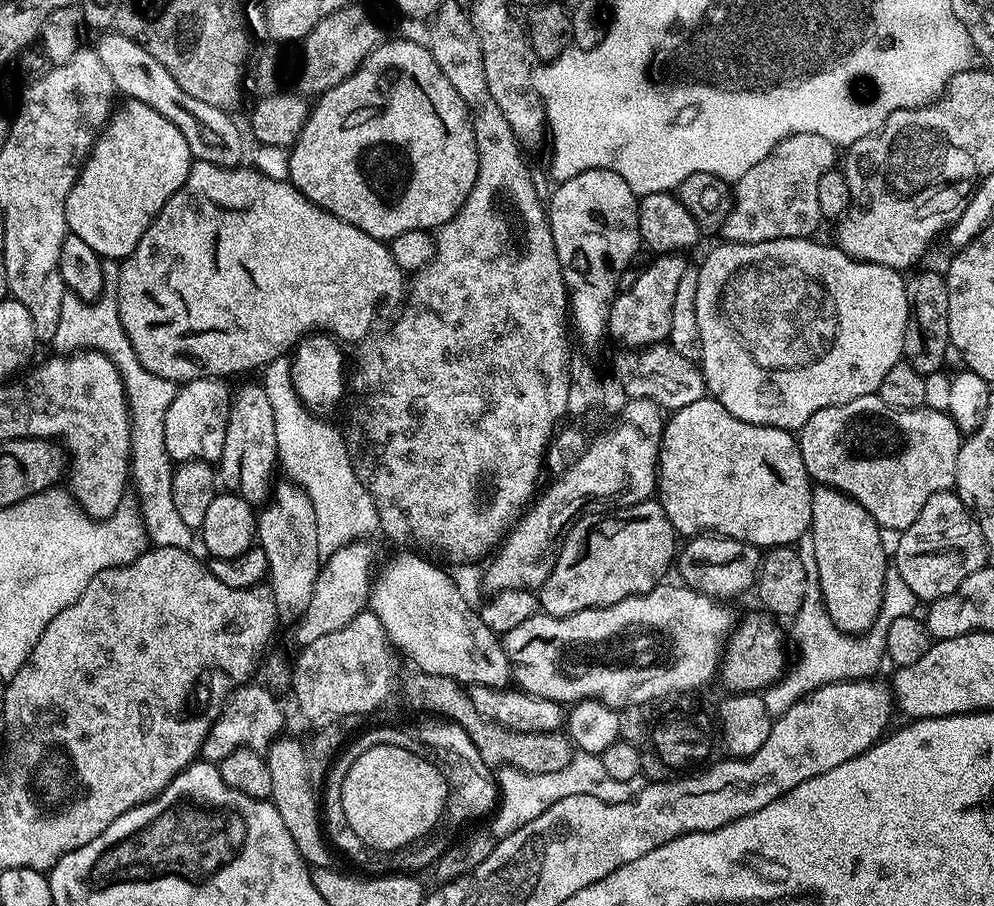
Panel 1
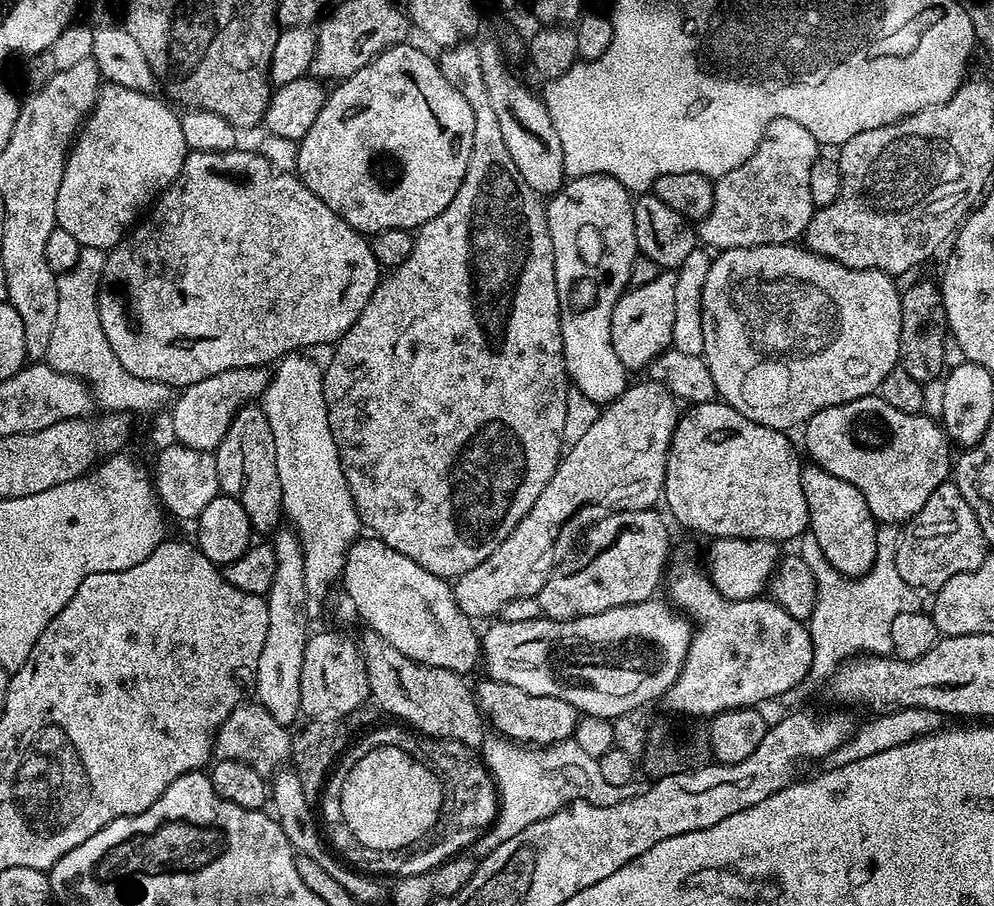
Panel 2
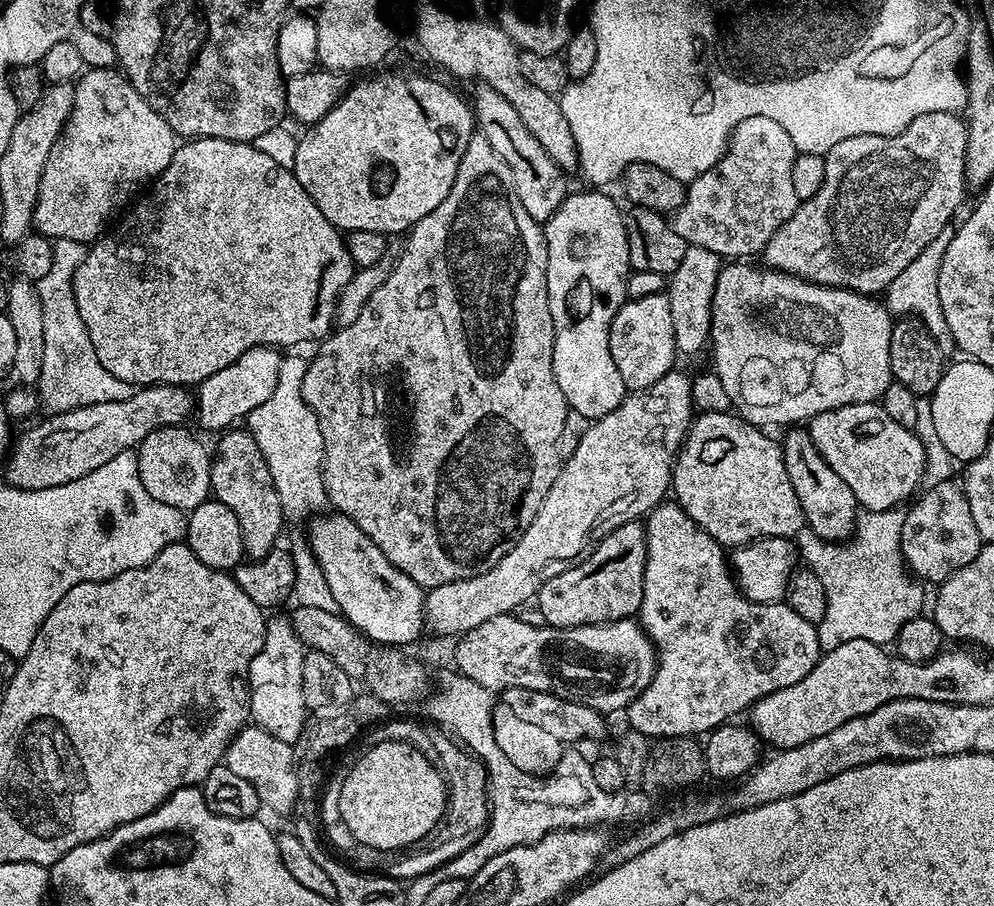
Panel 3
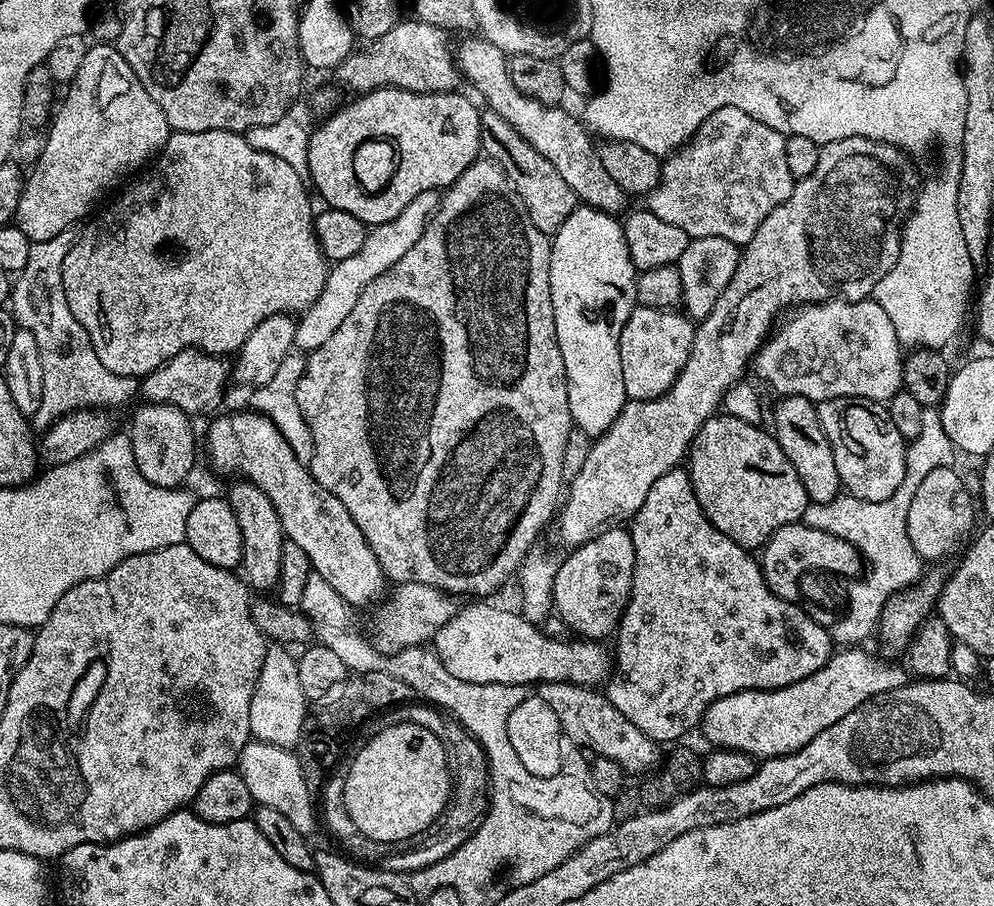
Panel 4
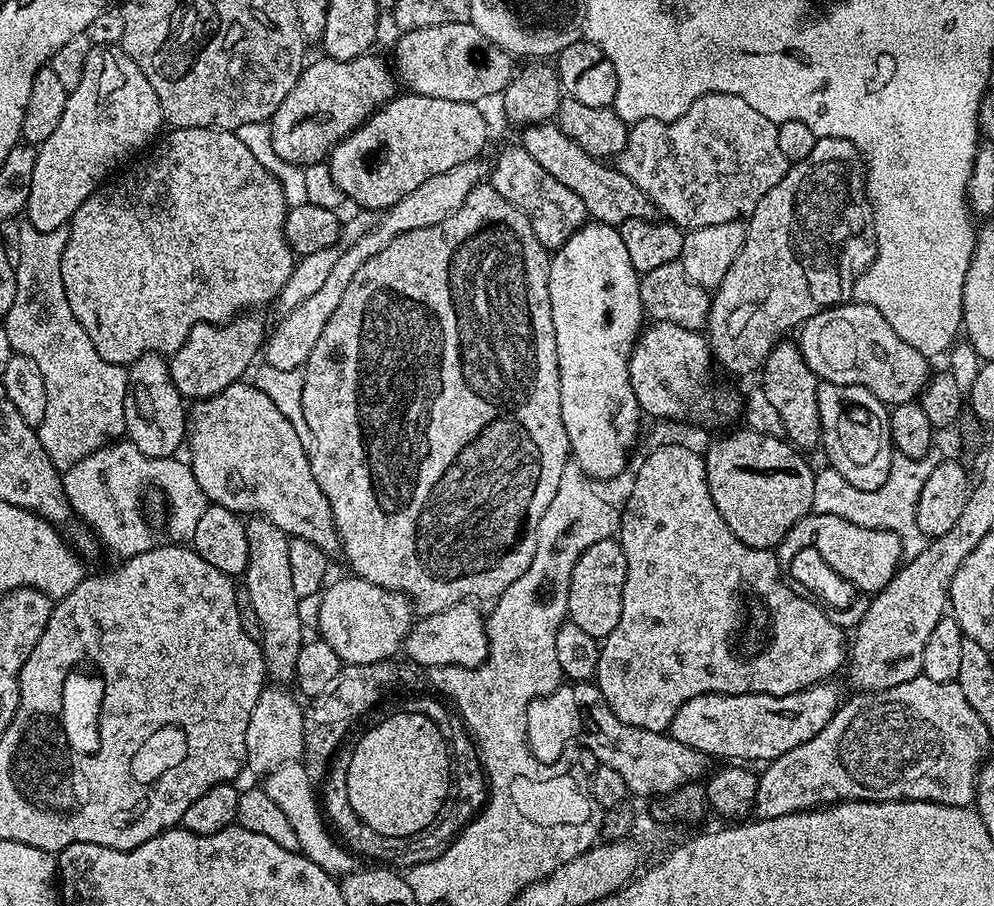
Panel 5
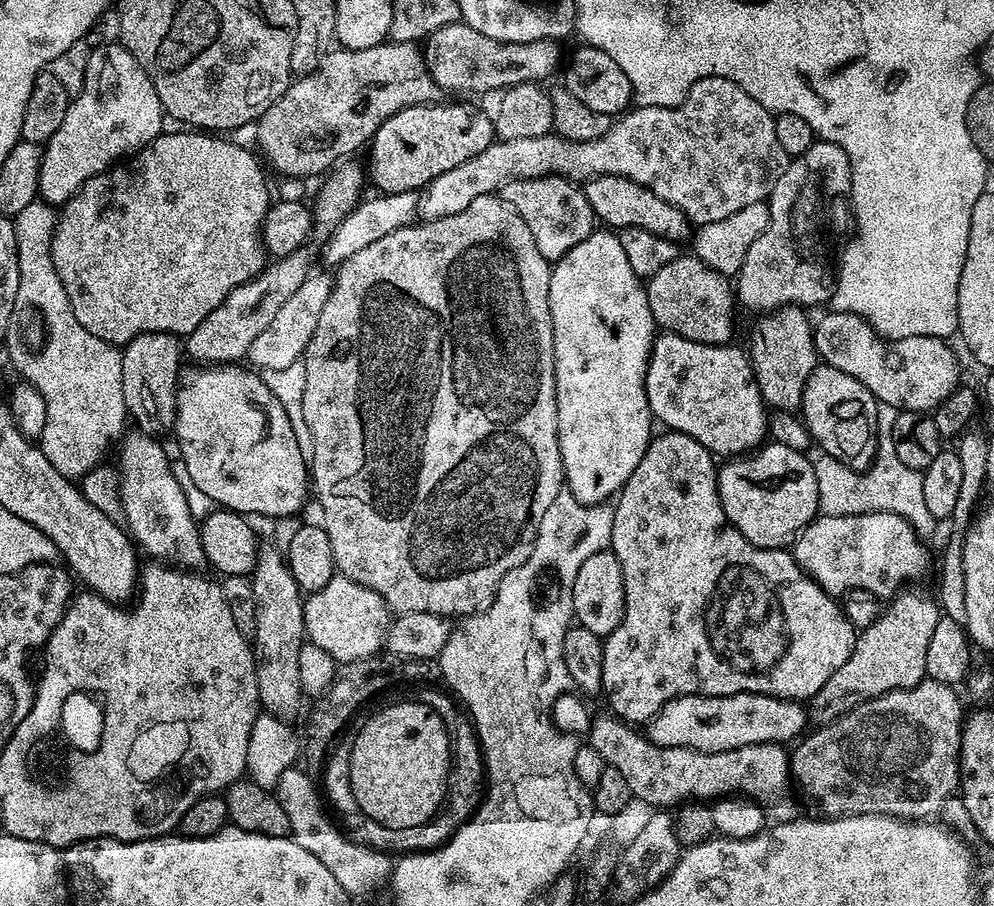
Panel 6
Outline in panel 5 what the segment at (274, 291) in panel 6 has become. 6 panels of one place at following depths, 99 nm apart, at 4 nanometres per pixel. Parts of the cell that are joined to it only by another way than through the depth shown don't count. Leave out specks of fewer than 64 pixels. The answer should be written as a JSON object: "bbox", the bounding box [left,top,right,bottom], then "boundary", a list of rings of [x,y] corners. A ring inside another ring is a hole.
{"bbox":[170,314,266,402],"boundary":[[[241,314],[226,321],[224,324],[199,324],[194,326],[194,330],[190,330],[186,342],[179,350],[171,353],[170,356],[172,381],[181,396],[192,402],[205,400],[208,396],[218,394],[226,386],[237,383],[243,377],[240,375],[248,367],[251,369],[257,363],[258,357],[261,355],[266,343],[266,330],[264,332],[264,320],[262,317],[248,315],[252,314]]]}

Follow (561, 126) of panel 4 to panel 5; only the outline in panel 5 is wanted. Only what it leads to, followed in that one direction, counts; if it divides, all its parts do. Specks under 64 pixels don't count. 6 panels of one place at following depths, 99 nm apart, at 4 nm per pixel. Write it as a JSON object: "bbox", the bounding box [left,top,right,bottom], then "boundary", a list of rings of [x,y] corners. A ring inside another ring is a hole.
{"bbox":[519,122,658,226],"boundary":[[[549,122],[525,127],[519,134],[519,143],[546,170],[546,174],[554,174],[562,186],[574,190],[578,198],[586,205],[589,217],[598,224],[618,226],[622,222],[630,222],[630,218],[651,220],[657,215],[658,209],[652,200],[626,174],[622,174],[611,163],[592,156],[578,142],[571,140],[560,129],[559,124]]]}

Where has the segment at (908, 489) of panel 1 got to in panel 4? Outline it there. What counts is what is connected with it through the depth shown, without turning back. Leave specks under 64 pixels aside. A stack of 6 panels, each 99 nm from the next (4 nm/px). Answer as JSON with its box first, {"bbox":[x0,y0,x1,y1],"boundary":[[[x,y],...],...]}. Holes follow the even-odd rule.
{"bbox":[816,396,908,502],"boundary":[[[853,396],[822,400],[819,401],[816,413],[830,442],[830,450],[834,450],[834,466],[838,466],[840,482],[847,495],[857,496],[866,502],[882,502],[890,498],[898,486],[902,486],[902,478],[906,478],[908,444],[898,432],[898,426],[894,426],[887,407],[881,401]]]}

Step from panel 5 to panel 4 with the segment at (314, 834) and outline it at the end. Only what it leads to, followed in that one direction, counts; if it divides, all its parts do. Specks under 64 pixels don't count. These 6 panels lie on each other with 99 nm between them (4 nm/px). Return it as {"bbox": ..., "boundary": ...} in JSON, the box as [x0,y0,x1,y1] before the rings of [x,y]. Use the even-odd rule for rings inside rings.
{"bbox":[238,739,318,838],"boundary":[[[253,739],[240,752],[238,771],[246,782],[246,790],[250,790],[253,801],[259,807],[278,810],[278,814],[284,814],[290,820],[294,830],[298,830],[305,838],[311,837],[316,820],[318,824],[318,812],[312,809],[314,794],[306,786],[300,758],[295,751]]]}

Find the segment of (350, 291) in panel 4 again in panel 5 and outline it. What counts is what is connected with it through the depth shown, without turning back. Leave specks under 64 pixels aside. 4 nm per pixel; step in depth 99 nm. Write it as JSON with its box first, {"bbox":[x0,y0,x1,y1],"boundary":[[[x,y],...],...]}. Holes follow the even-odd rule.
{"bbox":[262,158,490,370],"boundary":[[[477,158],[470,162],[462,162],[462,166],[453,166],[442,174],[434,174],[434,178],[426,178],[422,186],[410,190],[406,198],[402,198],[383,213],[384,216],[375,221],[372,231],[367,232],[358,240],[353,240],[345,247],[339,258],[334,262],[334,270],[326,274],[326,282],[319,287],[310,298],[306,298],[290,315],[279,321],[280,325],[267,337],[262,349],[263,363],[274,366],[274,370],[294,370],[303,368],[310,358],[310,350],[322,338],[322,330],[326,330],[326,322],[330,322],[330,314],[338,310],[338,302],[342,302],[342,294],[346,294],[346,286],[350,286],[350,278],[358,274],[358,266],[366,262],[374,254],[378,254],[395,238],[406,234],[410,230],[418,230],[426,226],[438,226],[438,222],[446,222],[450,214],[457,212],[470,198],[477,184],[485,183],[490,172],[490,164],[484,158]]]}

